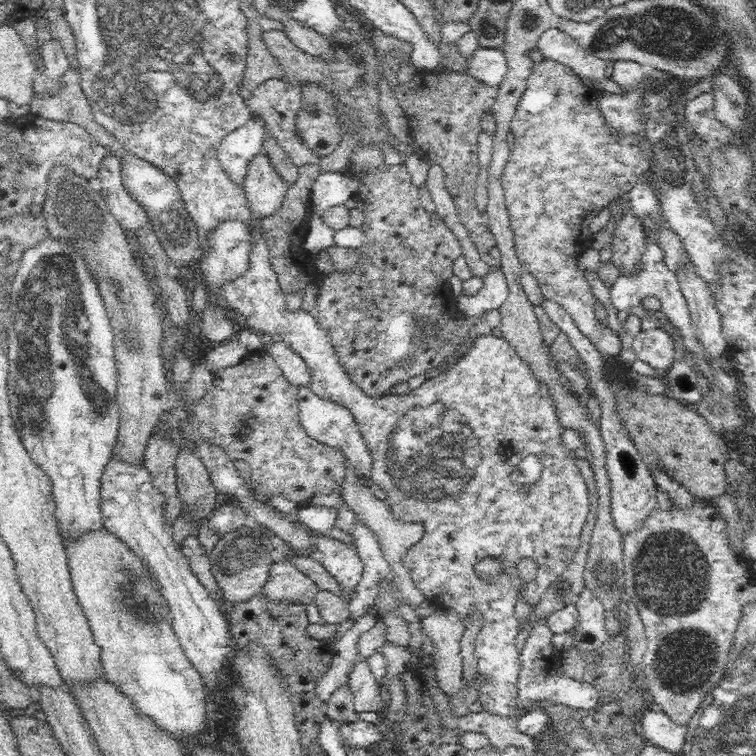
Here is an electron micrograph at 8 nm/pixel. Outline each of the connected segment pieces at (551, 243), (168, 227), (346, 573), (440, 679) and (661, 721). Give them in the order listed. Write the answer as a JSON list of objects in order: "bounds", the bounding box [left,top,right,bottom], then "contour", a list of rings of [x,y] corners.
[{"bounds":[502,59,650,358],"contour":[[[546,59],[534,64],[534,72],[532,76],[528,78],[528,84],[524,97],[516,108],[514,118],[510,122],[510,130],[514,134],[514,140],[510,146],[510,156],[506,166],[504,166],[504,172],[502,172],[502,186],[505,192],[505,203],[510,215],[510,227],[514,231],[514,251],[516,256],[522,265],[522,270],[525,270],[534,276],[542,290],[545,298],[558,302],[574,320],[576,327],[581,331],[583,336],[586,336],[597,348],[604,358],[617,358],[621,348],[621,338],[615,335],[612,330],[607,328],[606,324],[603,326],[603,322],[599,322],[595,316],[596,305],[598,305],[594,294],[590,288],[590,284],[583,275],[583,270],[578,266],[578,256],[591,246],[593,240],[593,232],[590,231],[590,223],[593,218],[596,218],[602,210],[609,204],[611,200],[614,200],[620,196],[620,194],[628,193],[635,184],[640,180],[649,170],[650,163],[646,160],[645,150],[641,149],[638,136],[622,136],[621,134],[613,134],[610,127],[605,121],[605,116],[599,110],[599,95],[600,91],[593,87],[588,87],[580,81],[578,76],[569,66],[562,64],[556,60]]]},{"bounds":[112,146,201,270],"contour":[[[122,146],[112,149],[112,153],[118,155],[120,163],[122,163],[122,183],[124,183],[124,187],[130,191],[134,200],[146,209],[154,234],[164,247],[164,252],[168,253],[168,257],[176,265],[180,265],[186,270],[192,264],[194,258],[199,255],[201,246],[196,223],[188,214],[184,201],[180,198],[180,191],[178,191],[178,185],[174,178],[168,176],[156,165],[138,156],[131,155]]]},{"bounds":[315,535,363,600],"contour":[[[328,535],[316,536],[315,542],[316,548],[318,552],[320,552],[320,555],[317,557],[318,560],[324,565],[325,570],[340,583],[340,587],[342,587],[342,598],[350,600],[353,590],[357,587],[357,584],[360,583],[363,576],[363,564],[358,556],[355,545],[336,540],[334,537]]]},{"bounds":[417,607,467,696],"contour":[[[438,607],[417,625],[432,640],[432,665],[436,669],[437,683],[448,696],[458,694],[464,686],[460,640],[467,630],[466,622],[451,608]]]},{"bounds":[641,706,688,754],"contour":[[[650,706],[643,712],[641,730],[644,731],[644,740],[668,752],[682,754],[682,746],[686,740],[688,725],[678,724],[670,719],[664,711]]]}]

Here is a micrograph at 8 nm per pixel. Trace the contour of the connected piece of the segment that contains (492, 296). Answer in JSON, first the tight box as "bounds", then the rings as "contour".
{"bounds":[457,266,509,318],"contour":[[[500,266],[490,268],[479,292],[457,298],[458,309],[466,318],[482,316],[485,312],[499,310],[508,299],[509,286]]]}

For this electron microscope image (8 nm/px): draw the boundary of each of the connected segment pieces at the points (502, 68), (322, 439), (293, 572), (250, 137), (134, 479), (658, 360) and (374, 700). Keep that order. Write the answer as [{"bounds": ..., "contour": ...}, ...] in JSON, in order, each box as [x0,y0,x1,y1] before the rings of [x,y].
[{"bounds":[466,47,506,86],"contour":[[[480,47],[470,58],[466,58],[468,74],[488,86],[499,86],[506,78],[506,55],[499,48]]]},{"bounds":[297,386,371,484],"contour":[[[298,386],[297,397],[299,400],[299,419],[306,433],[322,444],[341,450],[348,462],[353,465],[358,482],[363,484],[366,478],[371,478],[371,454],[356,425],[353,414],[341,404],[320,398],[312,392],[309,386]]]},{"bounds":[264,559,319,604],"contour":[[[292,559],[273,561],[264,595],[274,601],[300,601],[308,604],[318,594],[319,586],[303,574]]]},{"bounds":[217,116,266,186],"contour":[[[252,116],[244,126],[229,132],[220,143],[217,159],[229,179],[241,186],[250,158],[263,150],[266,127],[259,116]]]},{"bounds":[100,454,232,694],"contour":[[[112,454],[104,472],[102,473],[100,485],[100,512],[103,518],[103,526],[113,535],[116,535],[151,568],[155,578],[160,583],[160,591],[166,598],[166,603],[170,607],[170,615],[174,621],[174,632],[180,639],[180,646],[184,648],[186,658],[190,659],[190,663],[200,671],[204,688],[207,694],[216,692],[220,684],[226,686],[226,664],[227,660],[232,656],[232,648],[230,642],[232,636],[229,633],[228,620],[218,608],[216,600],[210,597],[210,592],[206,587],[202,586],[200,580],[194,575],[190,562],[186,559],[186,555],[182,553],[181,547],[176,545],[174,535],[172,535],[172,526],[166,523],[166,501],[165,496],[154,485],[154,479],[150,475],[150,471],[146,469],[142,463],[128,463],[122,459],[118,459]]]},{"bounds":[632,328,677,372],"contour":[[[661,328],[642,332],[632,344],[638,360],[656,368],[659,372],[668,372],[675,358],[677,335]]]},{"bounds":[347,659,382,713],"contour":[[[362,659],[353,666],[349,672],[347,684],[354,695],[353,703],[358,713],[379,713],[382,709],[380,687],[366,659]]]}]

